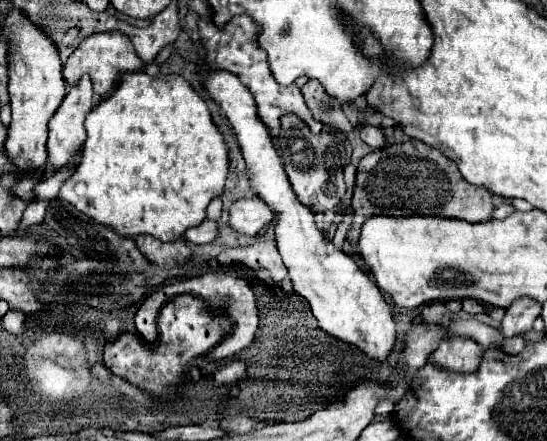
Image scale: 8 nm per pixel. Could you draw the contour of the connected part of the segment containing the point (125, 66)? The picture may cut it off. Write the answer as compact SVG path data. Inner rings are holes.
M97 33L91 35L83 41L83 45L79 49L75 49L75 53L67 59L67 65L63 69L63 79L67 85L75 85L83 75L91 77L93 83L93 91L101 97L105 97L107 93L111 93L115 89L115 85L119 83L123 73L135 73L141 71L145 67L145 63L137 57L133 43L121 35L121 33Z

